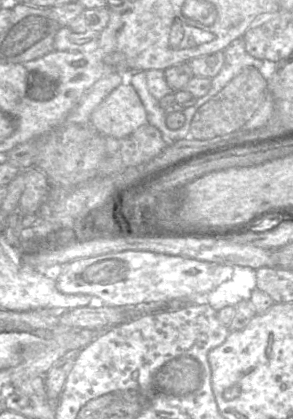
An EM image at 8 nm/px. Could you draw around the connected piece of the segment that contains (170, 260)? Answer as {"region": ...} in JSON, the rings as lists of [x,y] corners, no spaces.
{"region":[[[122,251],[77,259],[62,265],[56,281],[63,294],[100,298],[111,307],[134,307],[150,302],[204,303],[206,295],[231,279],[233,267],[148,251]]]}

